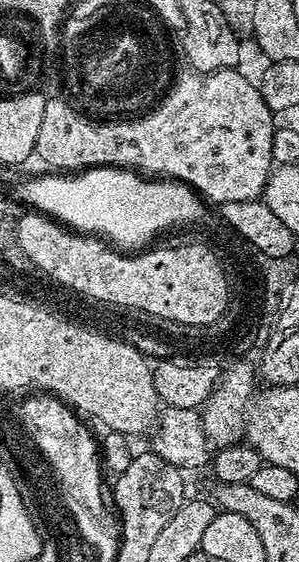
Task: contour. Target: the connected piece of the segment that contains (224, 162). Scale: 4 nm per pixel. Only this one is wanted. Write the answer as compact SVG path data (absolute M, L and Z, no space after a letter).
M238 68L218 70L215 74L201 74L198 78L182 78L182 82L178 82L178 90L170 94L170 102L166 102L154 118L133 122L130 126L90 126L90 122L81 120L77 114L70 114L62 102L46 102L44 120L40 120L40 136L36 136L37 157L55 166L53 169L58 172L125 168L150 176L165 175L167 179L189 186L203 199L215 204L261 199L270 171L276 165L272 156L276 114L265 104L259 87L253 81L250 83L240 71Z

